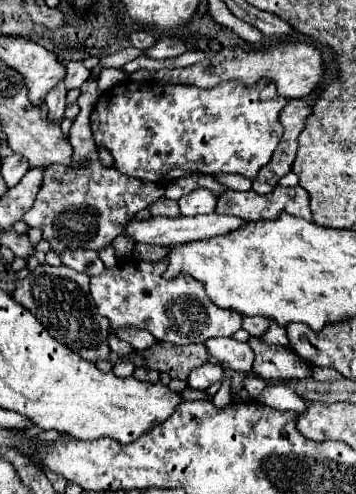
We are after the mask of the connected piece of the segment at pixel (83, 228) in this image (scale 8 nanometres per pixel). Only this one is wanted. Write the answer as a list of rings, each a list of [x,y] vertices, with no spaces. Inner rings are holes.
[[[86,81],[82,85],[82,95],[78,97],[78,107],[80,113],[76,117],[76,121],[72,123],[70,129],[70,145],[74,149],[72,153],[72,167],[66,165],[48,165],[44,167],[44,179],[40,185],[40,191],[36,195],[36,201],[32,205],[32,209],[28,209],[22,217],[22,221],[28,227],[36,227],[42,231],[42,239],[46,243],[50,243],[50,249],[56,251],[58,255],[62,255],[64,251],[76,251],[76,249],[90,249],[90,251],[102,251],[104,247],[108,247],[122,231],[128,219],[134,219],[134,215],[140,209],[146,209],[152,201],[164,197],[164,185],[162,183],[152,183],[152,181],[136,181],[134,177],[122,175],[118,169],[114,167],[104,167],[98,155],[98,147],[92,141],[92,131],[88,125],[88,117],[92,113],[92,107],[96,103],[96,99],[100,97],[100,89],[96,85],[96,81]]]

